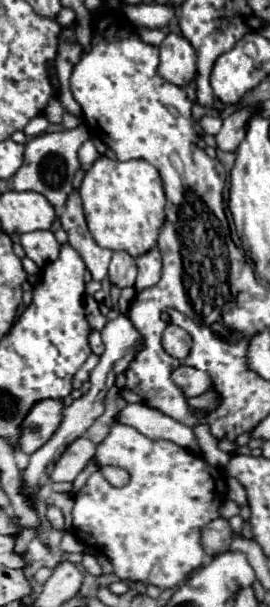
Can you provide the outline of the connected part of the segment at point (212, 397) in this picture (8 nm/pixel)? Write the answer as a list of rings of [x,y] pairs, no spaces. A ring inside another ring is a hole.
[[[208,390],[206,394],[202,394],[198,398],[188,398],[188,404],[196,410],[212,410],[218,406],[218,396],[214,390]]]

